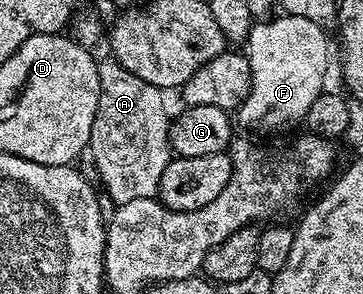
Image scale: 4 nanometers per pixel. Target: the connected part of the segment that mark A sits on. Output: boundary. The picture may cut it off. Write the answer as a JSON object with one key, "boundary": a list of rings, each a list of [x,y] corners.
{"boundary":[[[114,58],[105,59],[100,60],[98,65],[98,111],[90,131],[90,143],[87,148],[89,155],[91,153],[95,169],[114,206],[131,203],[133,199],[156,198],[161,175],[173,159],[171,141],[168,139],[171,117],[169,113],[167,115],[164,99],[166,96],[161,89],[153,87],[151,83],[146,83],[127,68],[121,67]]]}

